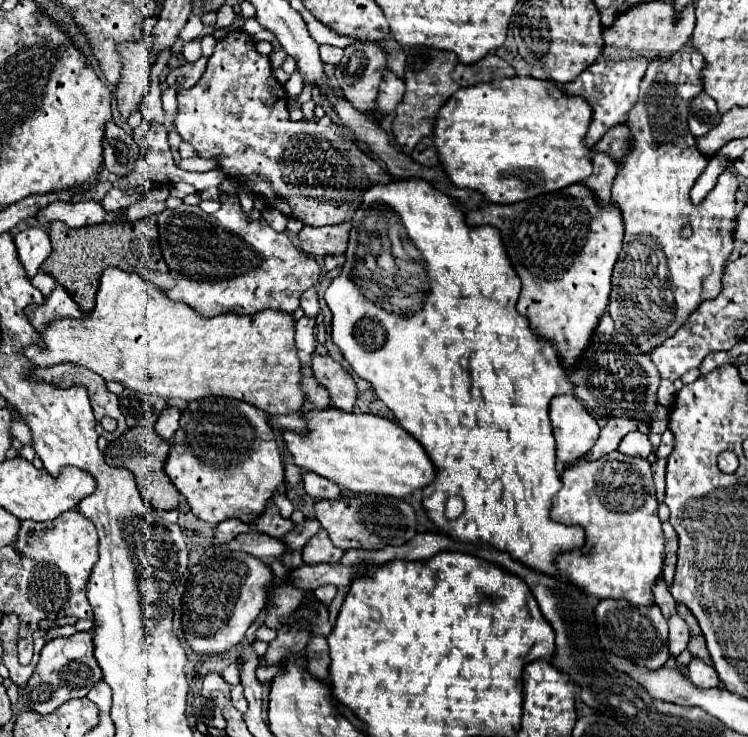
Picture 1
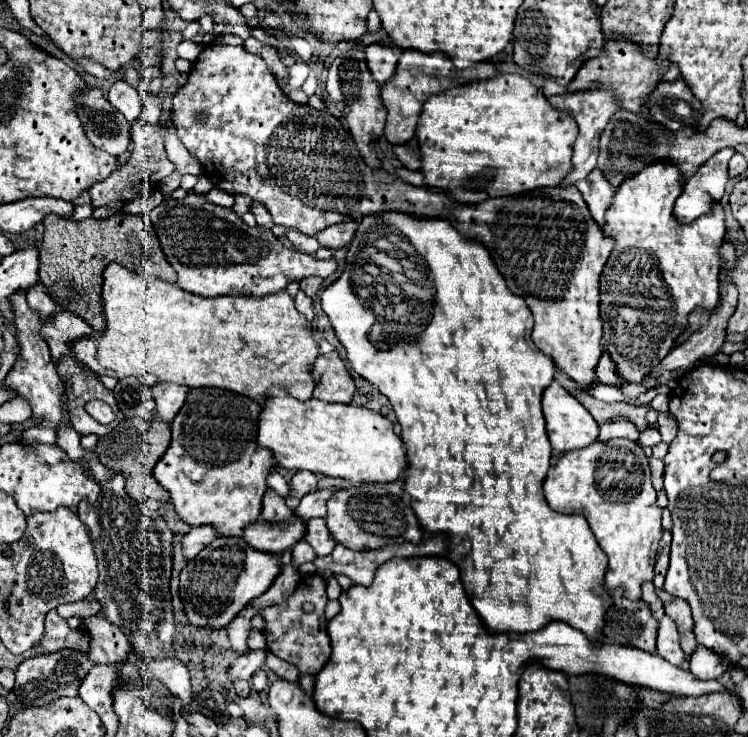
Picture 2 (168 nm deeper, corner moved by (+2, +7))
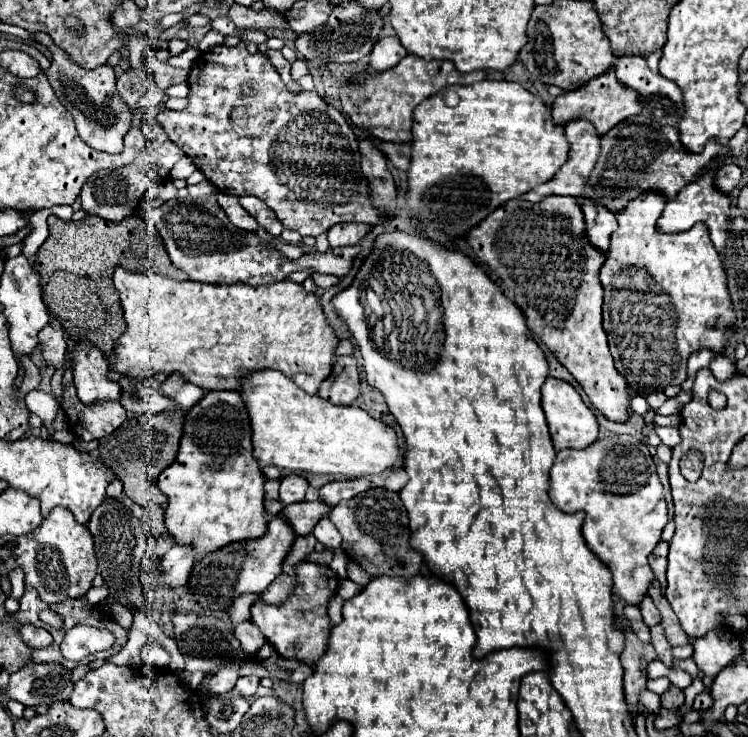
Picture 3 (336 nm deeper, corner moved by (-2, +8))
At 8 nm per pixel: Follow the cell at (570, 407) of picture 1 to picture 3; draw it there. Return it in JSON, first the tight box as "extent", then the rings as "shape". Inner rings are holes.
{"extent":[542,378,598,450],"shape":[[[548,378],[542,386],[542,408],[546,414],[546,422],[550,428],[550,436],[556,450],[564,448],[584,448],[598,438],[598,422],[592,410],[582,402],[580,394],[574,386],[564,380]]]}

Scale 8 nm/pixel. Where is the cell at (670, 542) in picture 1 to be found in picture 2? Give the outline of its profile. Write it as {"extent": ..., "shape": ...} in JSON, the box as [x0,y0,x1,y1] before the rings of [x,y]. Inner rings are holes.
{"extent":[652,531,672,589],"shape":[[[664,531],[660,549],[658,549],[658,557],[656,557],[656,577],[652,581],[656,585],[656,589],[662,589],[662,585],[664,585],[664,577],[666,577],[666,569],[668,569],[668,561],[670,561],[670,541],[672,541],[672,533]]]}

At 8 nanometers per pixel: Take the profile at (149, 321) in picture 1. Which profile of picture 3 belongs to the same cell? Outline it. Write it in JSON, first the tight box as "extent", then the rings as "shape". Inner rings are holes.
{"extent":[112,266,340,394],"shape":[[[118,266],[114,272],[114,286],[120,294],[128,328],[120,336],[114,350],[112,368],[126,376],[148,378],[154,374],[168,376],[178,372],[204,390],[238,390],[240,374],[272,368],[292,378],[304,392],[316,394],[322,380],[326,380],[334,368],[336,346],[340,340],[324,316],[320,298],[316,292],[302,290],[302,286],[292,280],[284,280],[272,286],[250,286],[242,282],[176,282],[160,274],[138,274]]]}

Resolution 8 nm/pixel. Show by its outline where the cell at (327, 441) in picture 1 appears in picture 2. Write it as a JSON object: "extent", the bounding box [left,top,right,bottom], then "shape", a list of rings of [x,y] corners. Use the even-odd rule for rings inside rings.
{"extent":[258,389,408,485],"shape":[[[270,389],[268,393],[268,401],[264,405],[264,411],[258,423],[258,445],[270,449],[274,453],[276,463],[286,469],[294,469],[294,471],[308,469],[316,475],[340,477],[354,485],[392,483],[408,469],[408,457],[406,457],[402,439],[394,433],[392,421],[388,421],[380,413],[374,413],[366,407],[356,407],[356,405],[324,403],[314,397],[308,401],[296,401],[282,389]]]}

